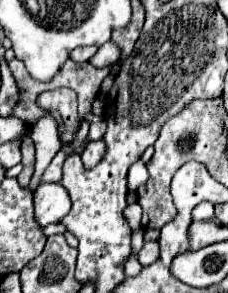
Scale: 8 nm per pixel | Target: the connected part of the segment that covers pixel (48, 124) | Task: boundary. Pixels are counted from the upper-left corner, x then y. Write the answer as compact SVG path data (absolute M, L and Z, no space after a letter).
M51 115L41 117L37 123L31 125L29 131L33 145L35 145L35 173L31 177L31 189L35 189L41 181L41 175L45 171L45 167L51 163L51 159L57 155L57 151L61 149L61 141L59 141L59 133L57 133L57 121Z

